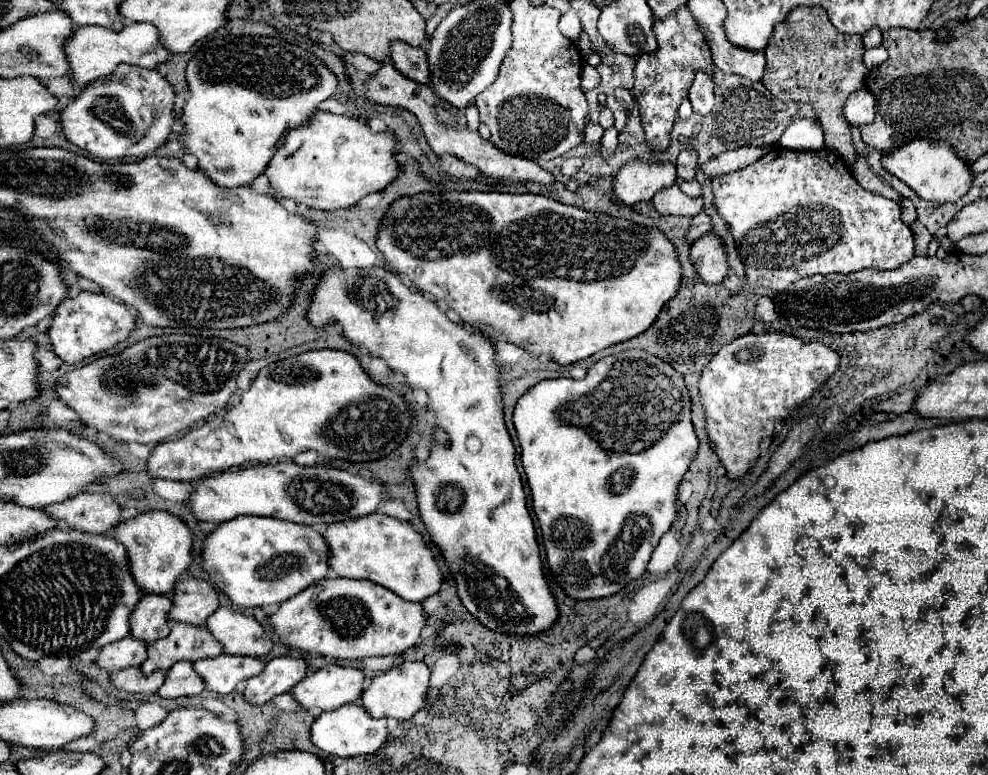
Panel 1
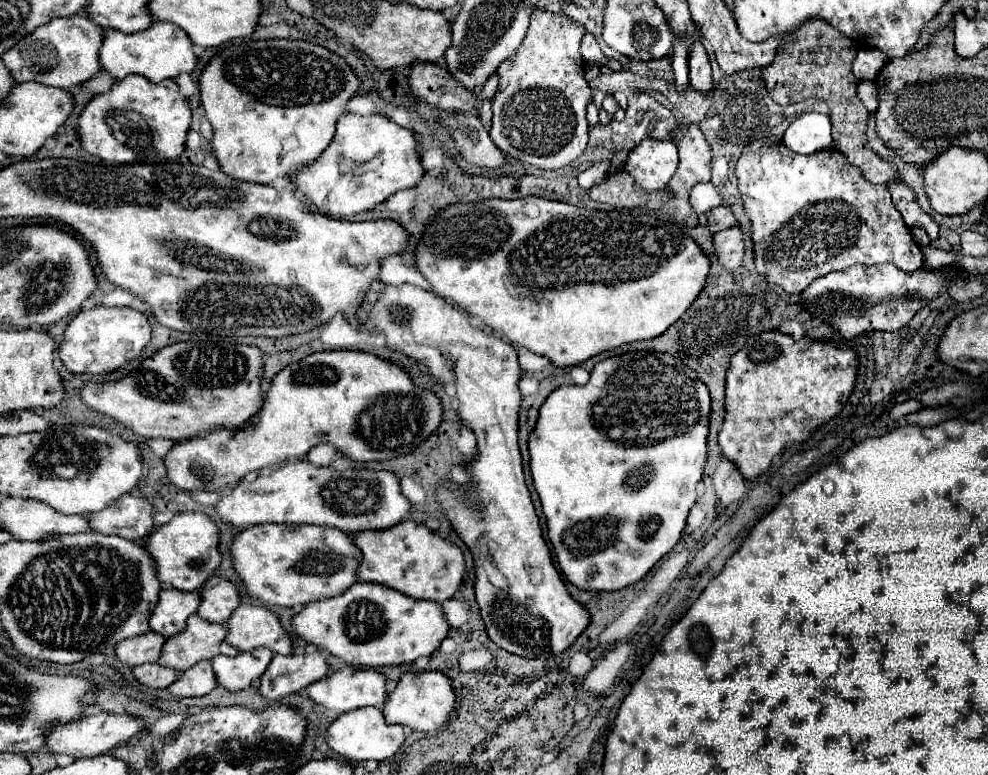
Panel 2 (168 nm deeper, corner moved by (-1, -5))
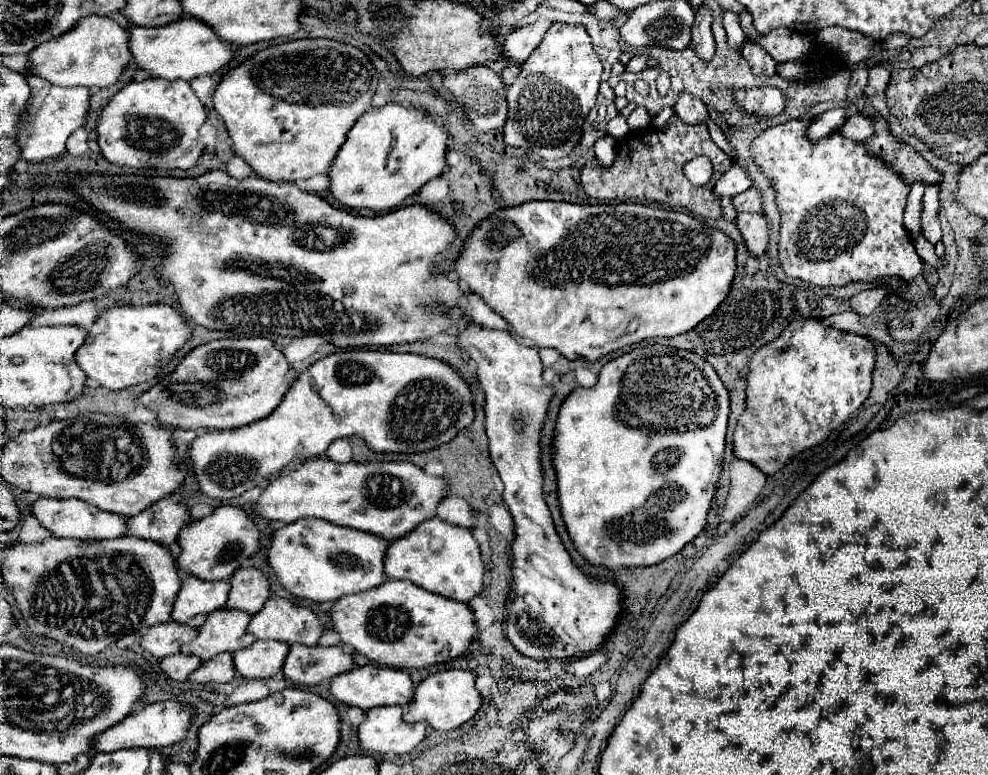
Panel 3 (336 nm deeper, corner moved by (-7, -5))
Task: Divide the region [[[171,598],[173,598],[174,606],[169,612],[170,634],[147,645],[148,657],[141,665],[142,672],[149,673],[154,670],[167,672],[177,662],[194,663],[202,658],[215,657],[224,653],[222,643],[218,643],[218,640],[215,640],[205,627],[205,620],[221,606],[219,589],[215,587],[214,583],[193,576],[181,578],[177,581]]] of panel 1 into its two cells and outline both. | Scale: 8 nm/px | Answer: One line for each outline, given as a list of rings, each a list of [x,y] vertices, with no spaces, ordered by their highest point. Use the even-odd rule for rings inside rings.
[[[193,576],[177,581],[171,598],[174,606],[169,619],[192,626],[205,626],[205,620],[221,606],[219,589],[214,583]]]
[[[170,620],[170,634],[147,645],[148,657],[141,665],[142,672],[170,670],[181,661],[197,662],[202,658],[224,653],[222,643],[214,639],[205,626],[192,626],[186,622]]]

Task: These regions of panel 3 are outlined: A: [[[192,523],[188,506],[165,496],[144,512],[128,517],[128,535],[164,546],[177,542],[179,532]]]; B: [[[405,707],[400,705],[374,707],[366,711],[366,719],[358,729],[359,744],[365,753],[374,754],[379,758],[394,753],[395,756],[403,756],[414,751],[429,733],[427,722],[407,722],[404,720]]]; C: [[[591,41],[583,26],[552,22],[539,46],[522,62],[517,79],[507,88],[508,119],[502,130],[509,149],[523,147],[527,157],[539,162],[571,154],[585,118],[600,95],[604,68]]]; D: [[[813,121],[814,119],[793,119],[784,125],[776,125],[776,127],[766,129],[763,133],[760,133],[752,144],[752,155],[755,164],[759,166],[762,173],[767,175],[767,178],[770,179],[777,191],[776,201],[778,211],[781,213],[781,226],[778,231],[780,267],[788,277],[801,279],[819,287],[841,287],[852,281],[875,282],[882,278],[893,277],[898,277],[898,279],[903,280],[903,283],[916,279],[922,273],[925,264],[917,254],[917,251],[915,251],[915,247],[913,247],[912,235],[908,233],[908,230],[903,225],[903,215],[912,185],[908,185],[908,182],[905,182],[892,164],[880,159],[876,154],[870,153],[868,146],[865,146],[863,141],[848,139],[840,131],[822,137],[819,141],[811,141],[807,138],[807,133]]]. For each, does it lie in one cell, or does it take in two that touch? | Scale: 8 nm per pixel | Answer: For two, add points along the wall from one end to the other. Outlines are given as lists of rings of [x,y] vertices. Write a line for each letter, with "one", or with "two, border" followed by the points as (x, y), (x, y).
A: one
B: one
C: one
D: one

